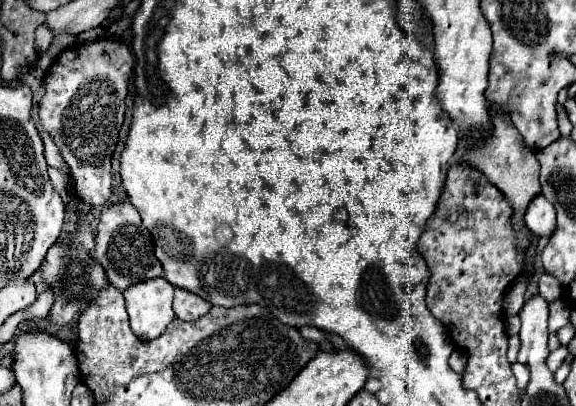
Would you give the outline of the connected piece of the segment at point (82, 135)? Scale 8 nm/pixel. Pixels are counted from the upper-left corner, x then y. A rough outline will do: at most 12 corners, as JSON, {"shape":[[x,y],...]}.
{"shape":[[66,49],[38,117],[74,193],[104,205],[134,57]]}

